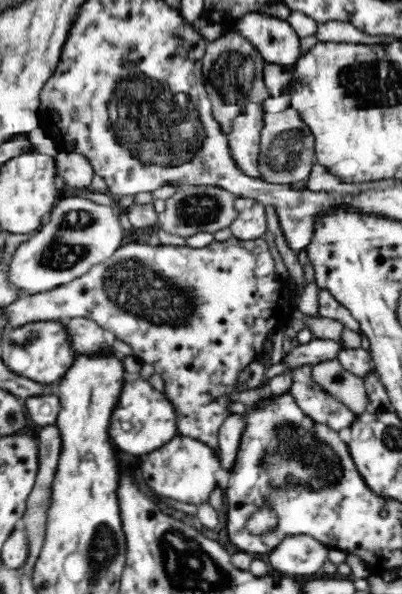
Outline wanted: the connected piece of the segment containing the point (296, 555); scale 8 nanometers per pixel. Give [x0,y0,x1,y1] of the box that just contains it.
[266,534,329,576]

